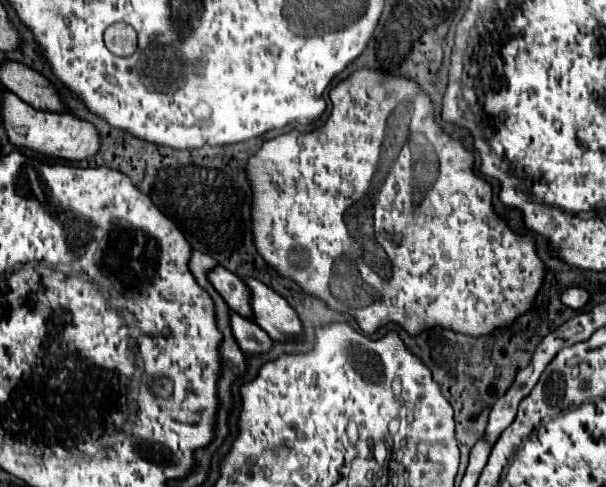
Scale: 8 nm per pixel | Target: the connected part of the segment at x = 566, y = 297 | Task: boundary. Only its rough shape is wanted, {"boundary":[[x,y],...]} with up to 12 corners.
{"boundary":[[568,288],[562,302],[580,310],[590,302],[584,288]]}

